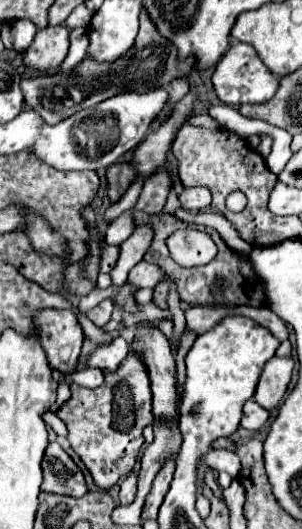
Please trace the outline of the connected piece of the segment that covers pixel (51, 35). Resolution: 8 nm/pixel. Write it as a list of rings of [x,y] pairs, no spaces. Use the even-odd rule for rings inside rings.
[[[49,25],[39,29],[33,43],[25,51],[25,63],[41,71],[57,69],[67,57],[69,33],[67,25]]]

